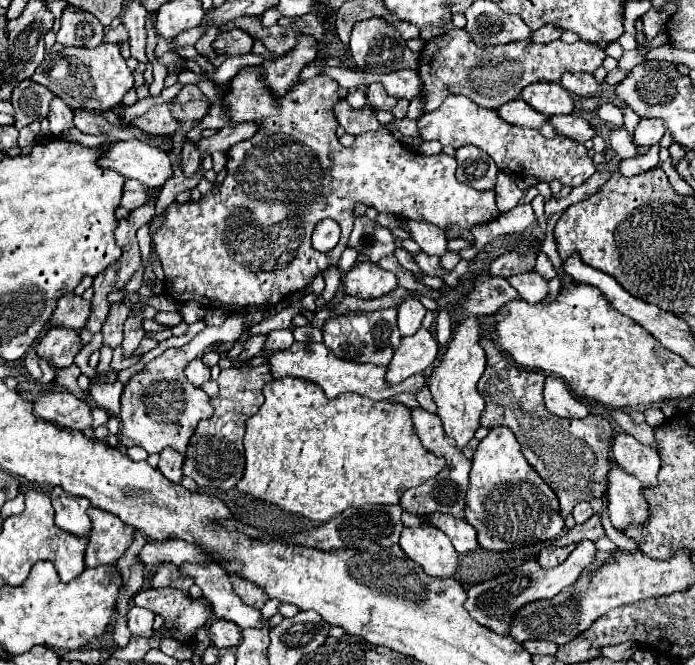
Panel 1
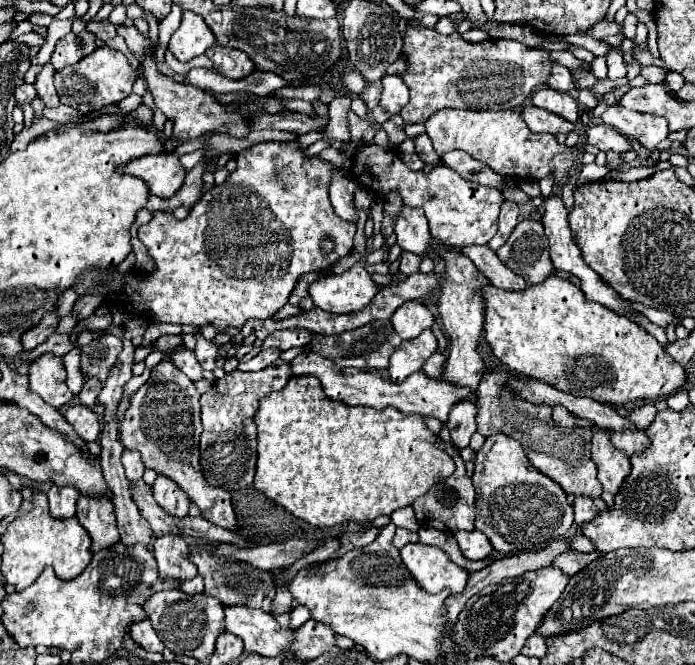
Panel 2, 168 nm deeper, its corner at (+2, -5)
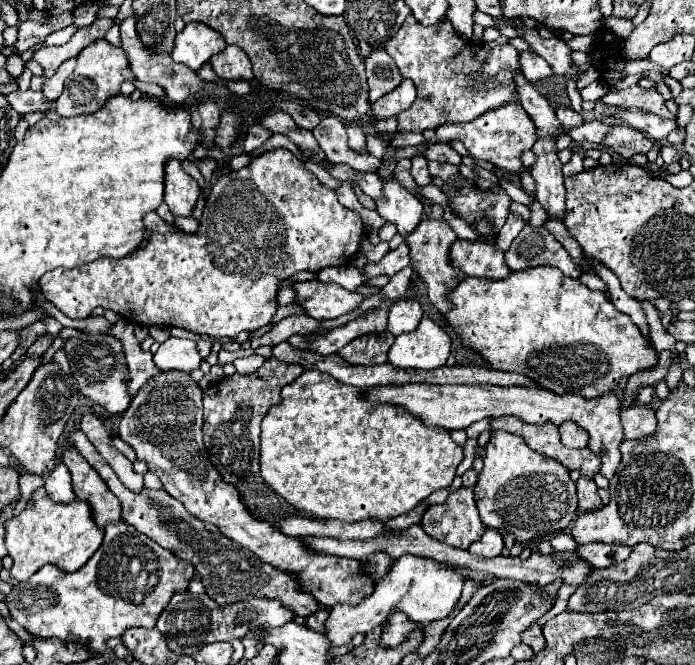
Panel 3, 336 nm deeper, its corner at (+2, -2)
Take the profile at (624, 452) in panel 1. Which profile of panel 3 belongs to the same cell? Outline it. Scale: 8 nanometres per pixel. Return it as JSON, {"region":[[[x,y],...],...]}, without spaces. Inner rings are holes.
{"region":[[[629,406],[621,410],[625,440],[643,440],[655,432],[655,414],[647,406]]]}

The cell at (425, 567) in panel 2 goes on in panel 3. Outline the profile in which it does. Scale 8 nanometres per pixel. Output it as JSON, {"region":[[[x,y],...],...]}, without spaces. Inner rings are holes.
{"region":[[[403,554],[397,558],[395,568],[381,578],[375,584],[375,590],[371,596],[367,596],[357,606],[351,604],[335,604],[329,610],[329,618],[325,620],[323,634],[333,646],[345,646],[351,642],[351,638],[357,632],[369,632],[375,626],[379,626],[385,616],[393,610],[405,612],[411,620],[417,620],[419,624],[429,624],[437,618],[445,618],[459,602],[463,590],[463,576],[457,574],[453,568],[437,564],[433,558],[421,558],[413,554]]]}

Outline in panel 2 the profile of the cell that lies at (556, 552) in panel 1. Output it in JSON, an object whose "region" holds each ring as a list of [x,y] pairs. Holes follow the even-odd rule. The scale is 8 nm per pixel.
{"region":[[[565,551],[561,553],[555,561],[553,561],[553,567],[561,569],[565,575],[573,577],[577,571],[585,569],[591,561],[595,561],[597,557],[601,557],[599,551],[593,551],[593,553],[577,553],[577,551]]]}

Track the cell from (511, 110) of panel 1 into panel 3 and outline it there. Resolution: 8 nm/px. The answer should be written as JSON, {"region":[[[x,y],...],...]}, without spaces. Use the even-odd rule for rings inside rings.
{"region":[[[589,120],[577,128],[569,128],[565,130],[565,134],[569,134],[573,140],[587,140],[587,142],[601,142],[601,136],[605,136],[605,128],[609,128],[609,124],[603,124],[601,120]]]}

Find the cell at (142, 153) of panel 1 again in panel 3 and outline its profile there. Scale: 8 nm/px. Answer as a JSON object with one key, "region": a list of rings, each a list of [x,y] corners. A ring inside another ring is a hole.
{"region":[[[179,160],[165,164],[165,204],[175,216],[191,216],[199,196],[199,184],[181,168]]]}

